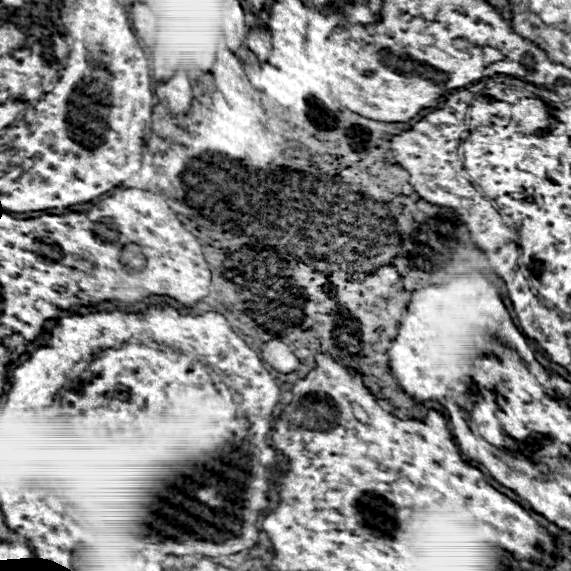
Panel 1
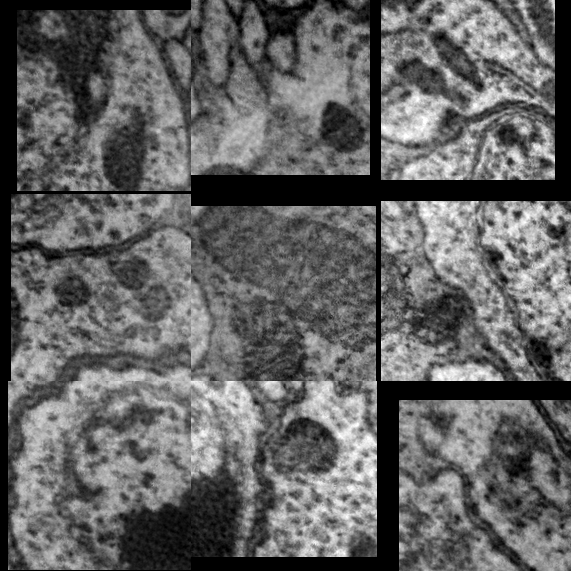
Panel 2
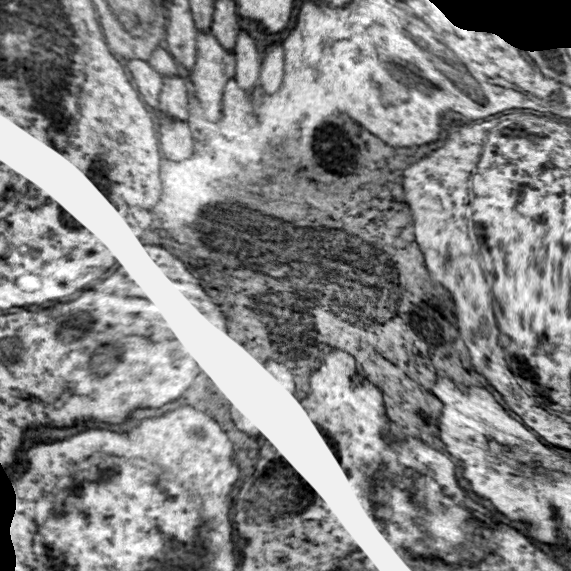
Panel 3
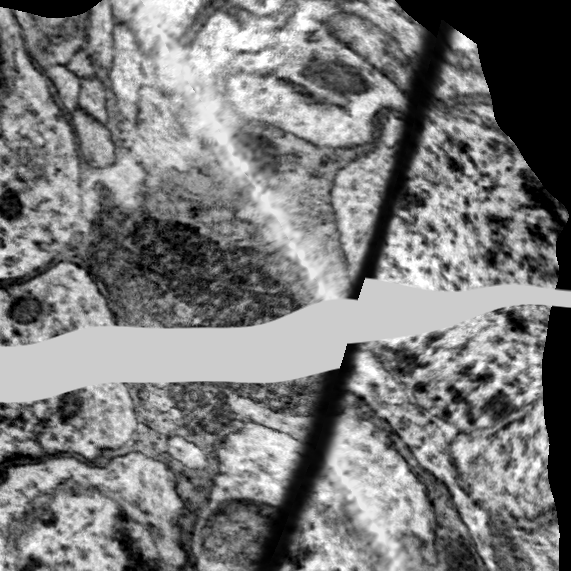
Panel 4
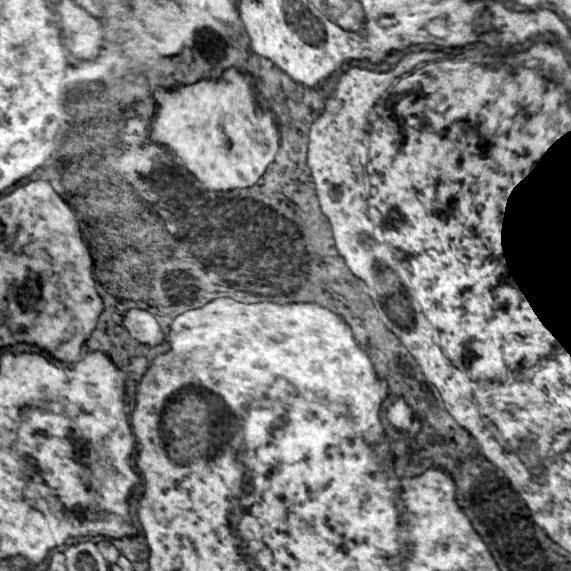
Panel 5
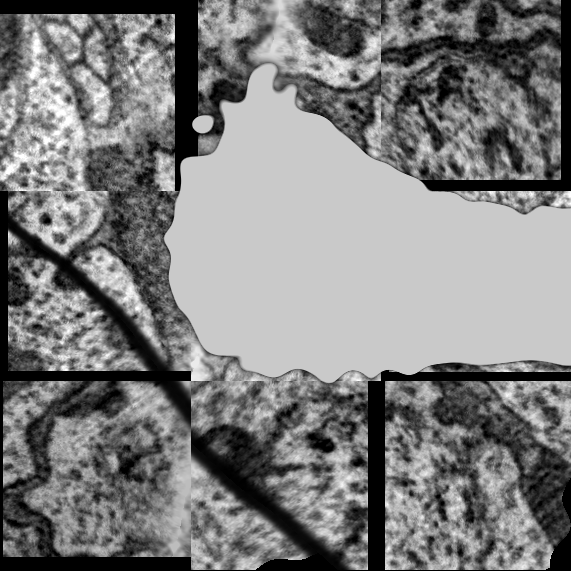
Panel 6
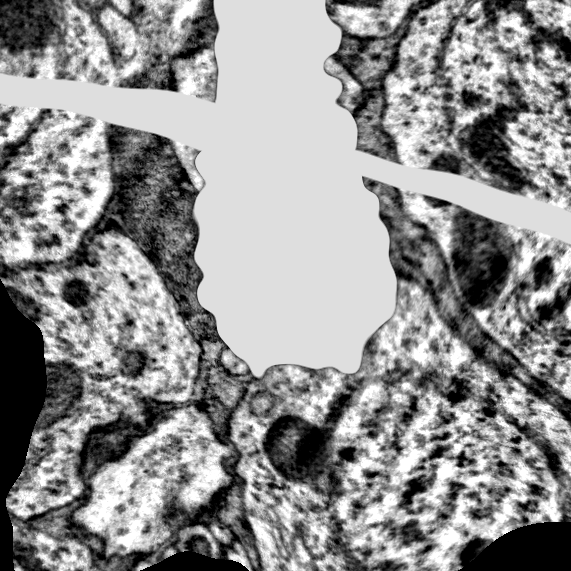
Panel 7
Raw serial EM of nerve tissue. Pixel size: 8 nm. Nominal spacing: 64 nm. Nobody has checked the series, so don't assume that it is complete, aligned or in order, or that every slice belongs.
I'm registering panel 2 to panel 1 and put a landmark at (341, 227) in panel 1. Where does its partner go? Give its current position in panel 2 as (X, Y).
(349, 288)

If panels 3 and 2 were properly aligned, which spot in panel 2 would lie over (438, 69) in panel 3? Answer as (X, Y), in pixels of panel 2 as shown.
(439, 57)

